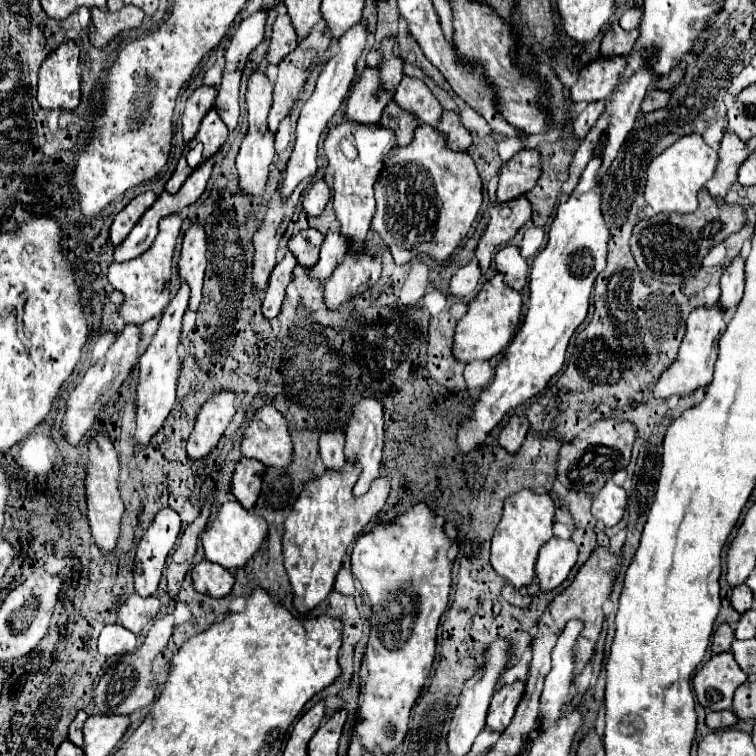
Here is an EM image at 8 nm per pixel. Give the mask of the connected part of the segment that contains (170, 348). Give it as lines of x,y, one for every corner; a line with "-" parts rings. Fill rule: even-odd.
184,283
178,289
176,297
164,309
156,335
152,337
144,355
138,359
140,375
138,375
138,385
136,385
136,431
134,431
136,449
144,449
150,443
150,439
158,433
158,429
166,421
170,409
174,407
176,385
178,385
178,375
180,375
180,367
182,367
182,359
178,355
180,329
182,329
182,317
188,307
188,299
190,299
190,289

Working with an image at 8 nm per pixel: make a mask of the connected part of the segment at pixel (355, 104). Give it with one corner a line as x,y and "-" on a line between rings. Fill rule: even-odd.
364,67
362,75
358,77
358,81
350,91
346,117
358,123
374,123
374,121
378,123
384,107
392,99
394,93
384,89
380,83
378,67

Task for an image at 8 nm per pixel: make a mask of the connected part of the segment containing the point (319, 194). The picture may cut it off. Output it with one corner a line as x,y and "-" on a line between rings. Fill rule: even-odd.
324,179
312,183
312,187
308,189
308,193
304,195
304,211
310,215
320,215
324,211
324,207
330,201
330,189
326,185

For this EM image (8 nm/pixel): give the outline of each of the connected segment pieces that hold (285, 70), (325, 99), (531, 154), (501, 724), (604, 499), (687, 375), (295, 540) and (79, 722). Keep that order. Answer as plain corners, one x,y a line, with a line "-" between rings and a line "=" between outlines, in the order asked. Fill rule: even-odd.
324,21
316,23
304,41
300,41
298,47
280,61
280,71
274,87
274,105
268,115
268,125
272,131
276,131
278,123
290,113
294,99
298,99
302,83
308,75
308,67
318,59
320,53
326,53
330,43
332,39
324,31
=
354,25
350,31
346,31
342,37
340,37
340,53
334,55
324,71
320,73
318,81
316,81
316,89
312,93
312,97
304,103
302,111
300,111
300,117
298,117
298,127
296,127
296,143
294,143
294,151
286,163
286,169
284,169
284,175
282,175
282,181
280,181
280,193
282,193
282,201
286,201
286,197
296,189
296,185
300,181
304,181
306,177
312,177
316,173
316,149
318,149
318,141
320,141
320,135
322,131
328,127
328,123
332,121
334,113
338,111
340,103
344,101
352,81
354,81
354,65
356,65
356,59
360,57
362,49
364,49
364,43
366,43
366,29
364,25
=
522,149
500,169
500,181
496,197
500,203
516,199
528,193
540,177
540,153
536,149
=
516,681
512,685
504,685
496,695
492,695
492,703
488,707
486,715
486,727
492,731
504,731
516,711
516,705
520,703
524,693
524,683
=
608,481
600,493
594,497
592,503
592,515
604,525
604,527
614,527
624,511
626,511
626,491
612,481
=
714,305
714,307
700,307
694,309
688,319
686,319
686,335
682,339
680,351
676,361
660,375
660,379
656,381
652,395
658,399
668,399
672,395
688,395
700,387
708,387
712,383
712,371
714,371
714,363
718,359
718,339
724,333
726,327
726,315
724,311
=
336,427
332,433
326,431
320,435
320,457
326,467
322,477
312,479
304,485
300,499
296,499
290,515
284,521
284,565
294,587
294,605
300,615
314,609
334,587
334,579
338,569
342,567
342,559
350,541
354,541
364,527
382,511
388,493
390,493
390,477
378,477
370,491
362,497
354,497
352,489
360,477
360,467
346,459
344,463
344,429
=
78,711
76,719
72,721
72,725
70,725
70,729
68,729
68,741
72,741
72,743
78,745
78,747
82,747
82,725
84,725
86,717
88,717
88,715
86,715
84,711

